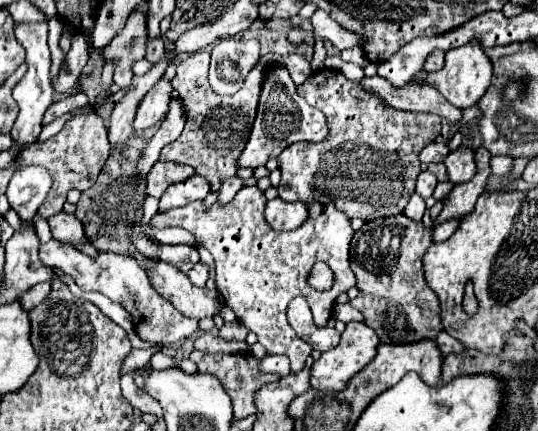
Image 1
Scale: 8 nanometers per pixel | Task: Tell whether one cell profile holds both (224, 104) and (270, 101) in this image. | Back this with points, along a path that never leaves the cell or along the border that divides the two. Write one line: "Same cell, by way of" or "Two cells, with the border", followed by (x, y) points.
Two cells, with the border (238, 168), (237, 159), (249, 140), (257, 116), (262, 82), (265, 82), (268, 69)

